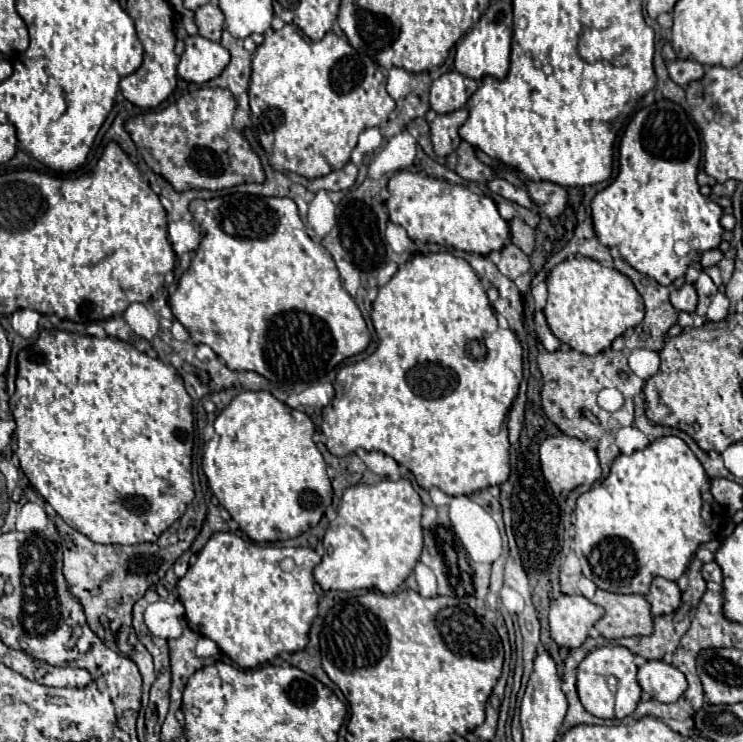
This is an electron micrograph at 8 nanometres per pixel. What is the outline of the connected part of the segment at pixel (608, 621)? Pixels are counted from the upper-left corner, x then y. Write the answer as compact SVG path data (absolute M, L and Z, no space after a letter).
M596 589L592 601L606 611L604 619L594 625L602 637L620 639L652 633L650 605L644 595L622 595Z

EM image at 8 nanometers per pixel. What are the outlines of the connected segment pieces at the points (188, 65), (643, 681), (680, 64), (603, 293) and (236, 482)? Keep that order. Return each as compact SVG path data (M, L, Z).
M200 35L186 37L184 43L186 43L186 47L184 47L184 53L178 63L178 75L184 81L202 85L202 83L218 77L224 71L224 67L228 65L230 53L220 43L208 41Z
M646 661L638 669L638 683L660 703L674 703L688 687L686 677L664 661Z
M684 59L666 61L666 69L668 69L670 79L678 83L680 87L686 87L690 81L698 81L704 75L704 67L700 63L684 61Z
M568 257L548 275L548 301L544 315L550 331L572 349L596 355L610 349L612 341L644 319L644 301L632 281L614 267L604 267L588 257Z
M268 391L238 393L214 421L214 437L204 445L202 469L218 501L256 543L298 537L314 527L332 503L326 463L312 441L314 423Z

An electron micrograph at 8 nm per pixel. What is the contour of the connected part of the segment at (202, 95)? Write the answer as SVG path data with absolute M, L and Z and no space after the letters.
M200 87L162 111L148 111L126 119L124 129L130 133L146 165L176 191L220 191L240 183L264 183L266 173L260 157L252 151L242 131L232 127L236 107L236 99L228 89Z

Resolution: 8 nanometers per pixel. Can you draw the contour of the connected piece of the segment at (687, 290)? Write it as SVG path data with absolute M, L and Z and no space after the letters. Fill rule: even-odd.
M684 283L680 289L674 289L674 291L670 293L670 301L672 301L672 305L674 305L678 311L694 313L694 311L696 311L696 303L698 303L694 285Z

